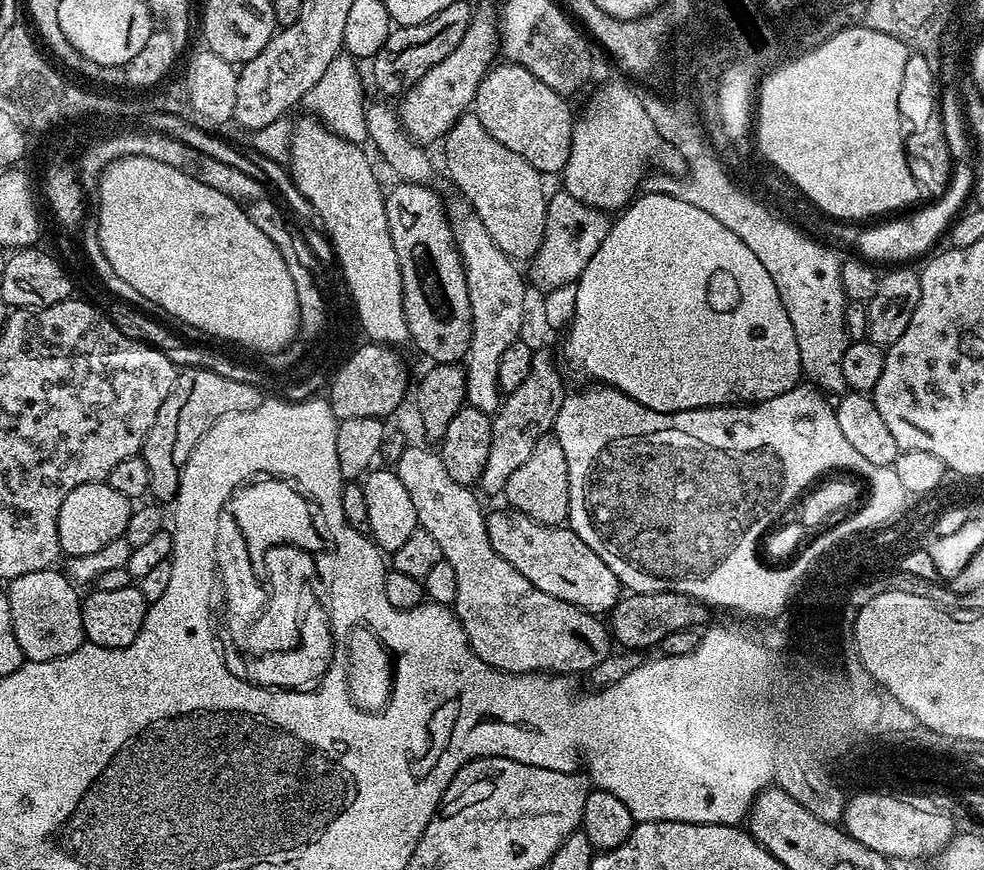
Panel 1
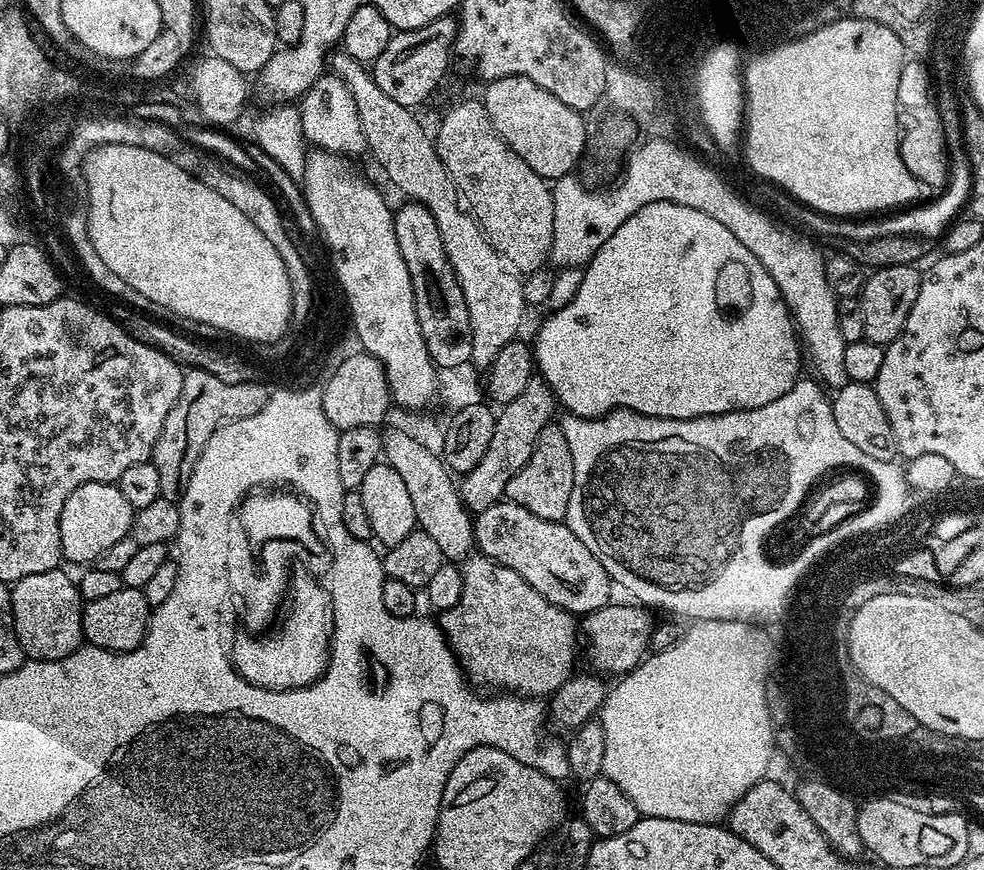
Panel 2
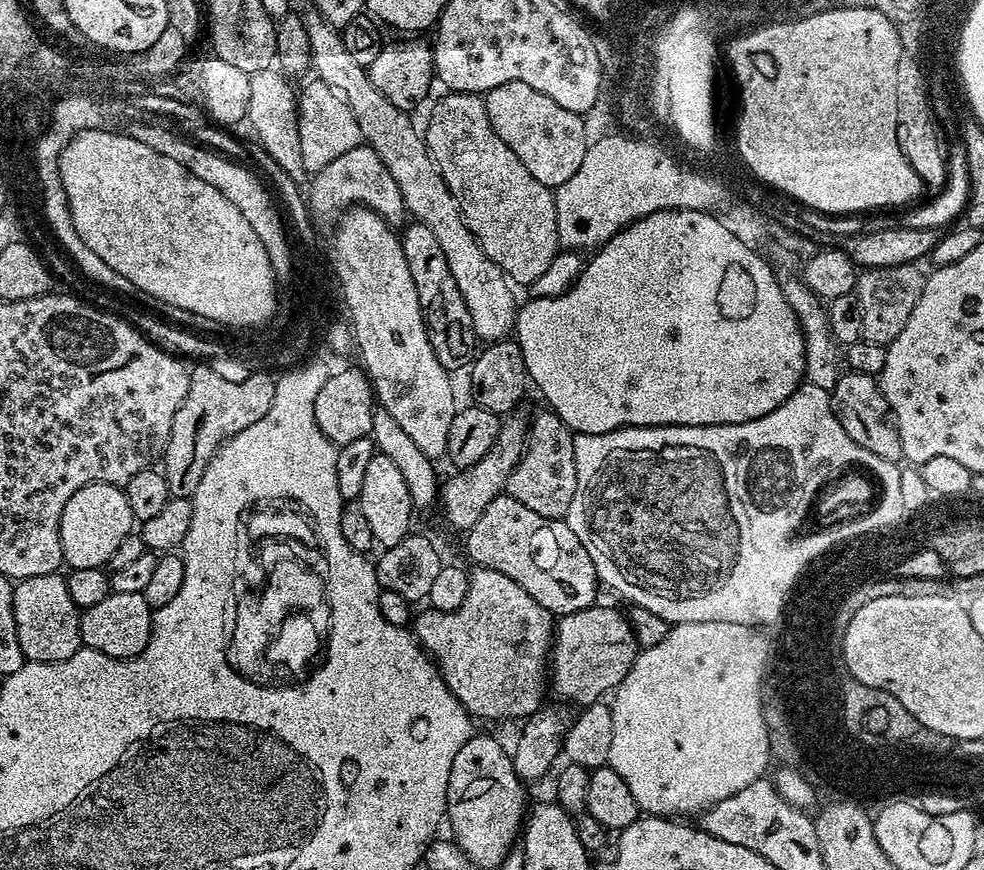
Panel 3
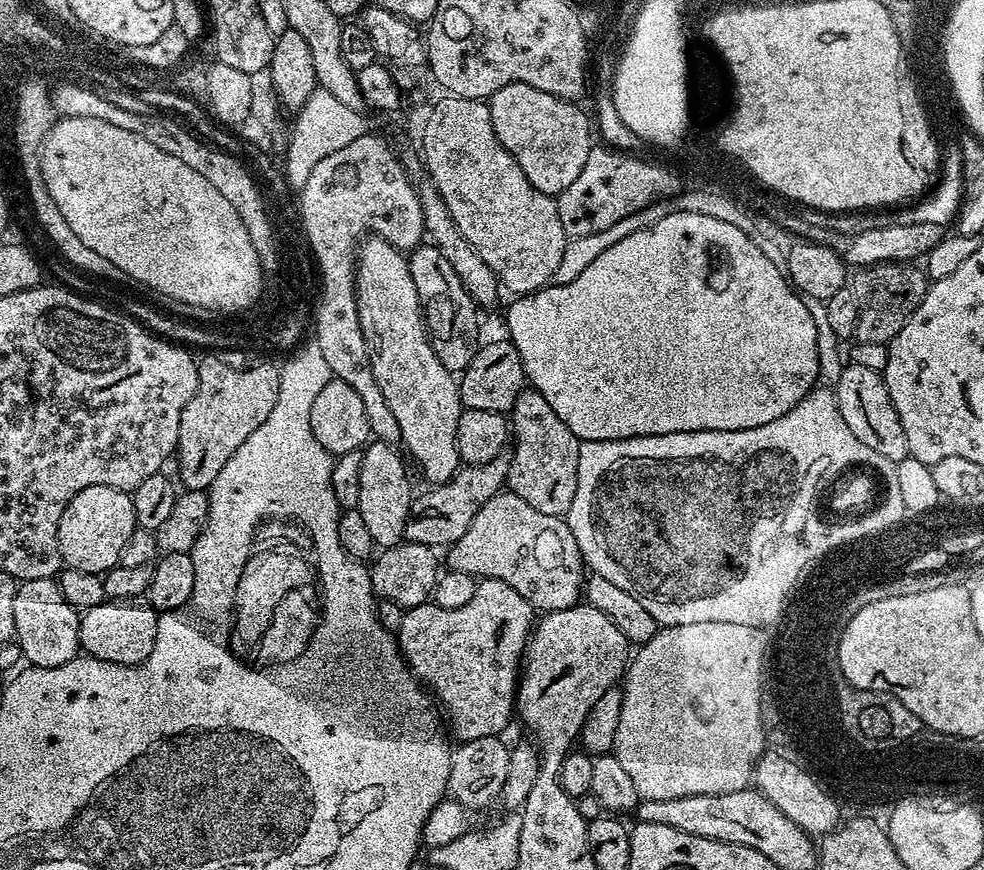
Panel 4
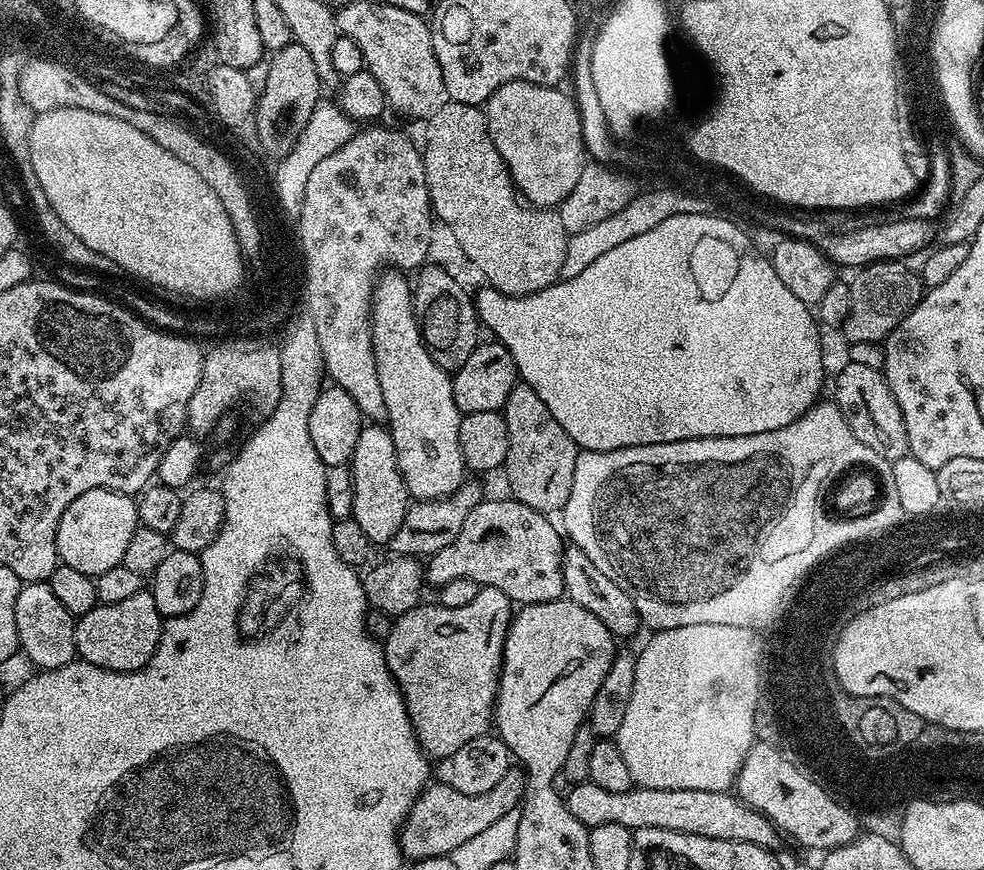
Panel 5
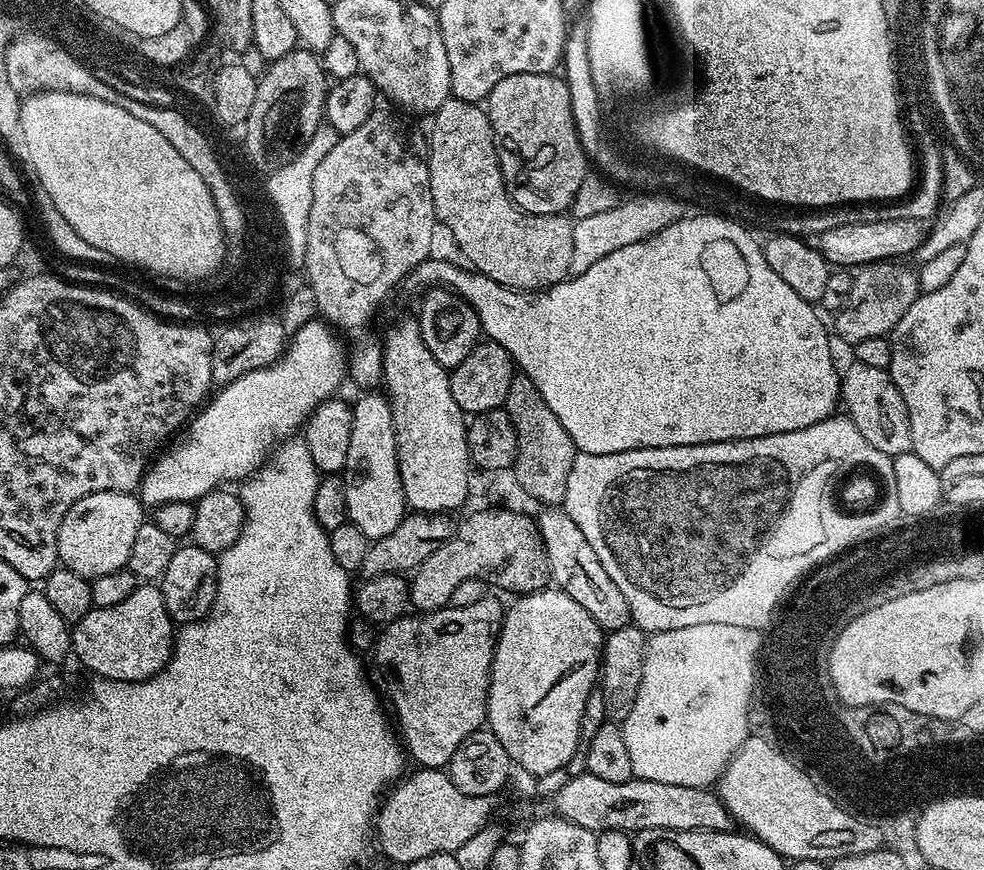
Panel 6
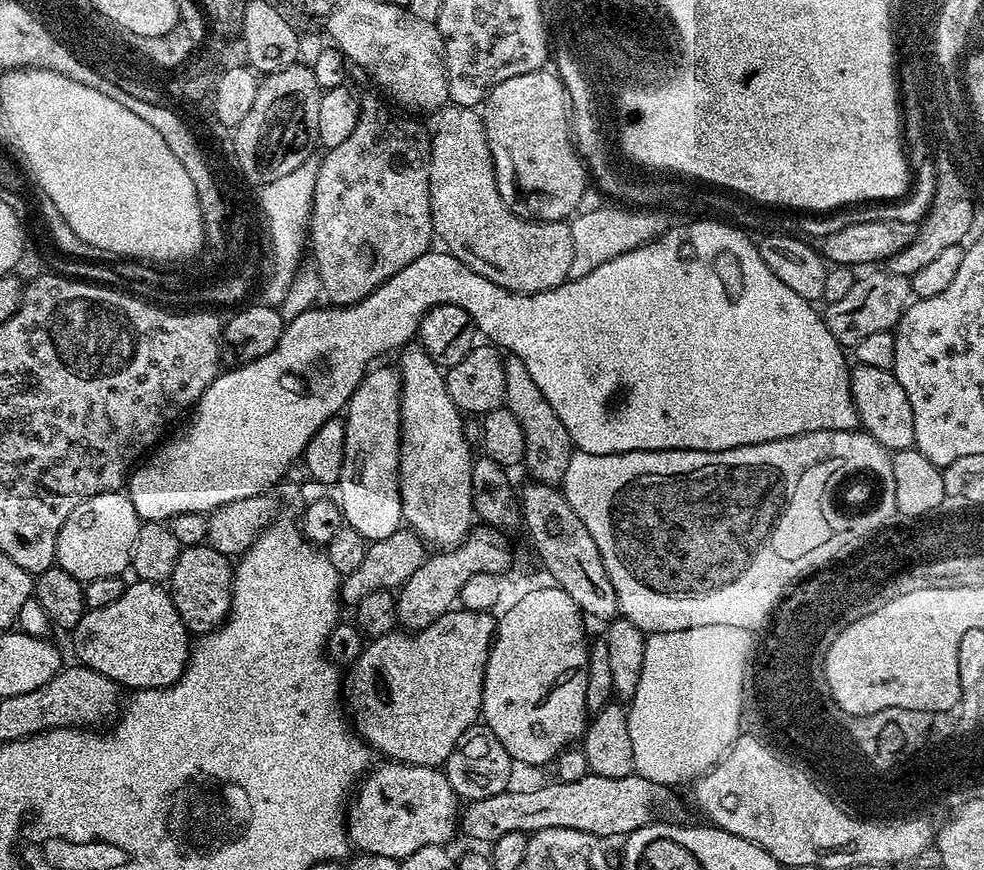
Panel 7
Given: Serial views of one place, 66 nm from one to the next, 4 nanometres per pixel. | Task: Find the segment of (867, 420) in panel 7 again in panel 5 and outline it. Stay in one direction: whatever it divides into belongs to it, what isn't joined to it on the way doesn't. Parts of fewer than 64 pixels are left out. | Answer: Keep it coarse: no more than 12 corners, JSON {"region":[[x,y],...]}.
{"region":[[847,361],[834,403],[854,438],[890,461],[909,455],[883,371]]}

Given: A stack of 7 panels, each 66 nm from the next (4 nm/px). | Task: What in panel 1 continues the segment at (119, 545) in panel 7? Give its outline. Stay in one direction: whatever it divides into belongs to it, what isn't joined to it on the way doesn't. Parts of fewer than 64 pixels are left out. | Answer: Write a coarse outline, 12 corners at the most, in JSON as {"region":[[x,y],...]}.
{"region":[[107,482],[83,484],[58,510],[69,557],[123,536],[129,497]]}

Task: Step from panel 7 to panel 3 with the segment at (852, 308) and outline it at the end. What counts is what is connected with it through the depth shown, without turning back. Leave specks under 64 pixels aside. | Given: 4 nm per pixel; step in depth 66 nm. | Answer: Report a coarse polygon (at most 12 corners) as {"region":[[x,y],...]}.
{"region":[[915,263],[857,275],[861,340],[902,334],[926,276]]}

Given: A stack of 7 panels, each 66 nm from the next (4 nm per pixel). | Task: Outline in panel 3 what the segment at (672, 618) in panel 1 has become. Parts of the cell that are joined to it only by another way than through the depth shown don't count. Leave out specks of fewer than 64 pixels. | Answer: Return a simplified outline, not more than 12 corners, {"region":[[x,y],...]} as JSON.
{"region":[[623,611],[559,617],[550,684],[587,706],[622,682],[638,655]]}

